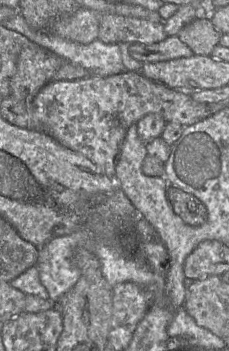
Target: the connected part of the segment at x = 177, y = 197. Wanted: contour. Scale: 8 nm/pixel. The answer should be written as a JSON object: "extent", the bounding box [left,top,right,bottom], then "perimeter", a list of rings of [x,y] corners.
{"extent":[166,186,207,226],"perimeter":[[[168,186],[166,191],[173,212],[184,223],[190,226],[200,226],[207,221],[207,207],[197,197],[173,186]]]}

